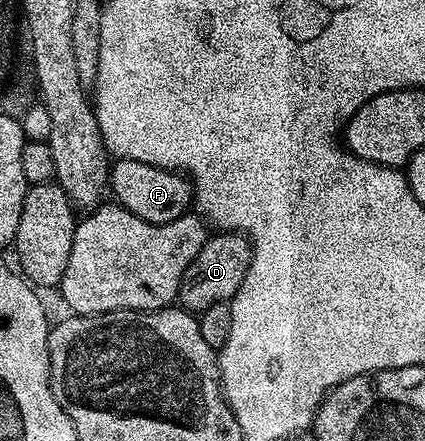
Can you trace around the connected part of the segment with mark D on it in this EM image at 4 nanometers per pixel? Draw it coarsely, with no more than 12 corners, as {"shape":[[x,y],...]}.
{"shape":[[243,234],[207,236],[177,304],[199,315],[233,301],[251,263]]}

